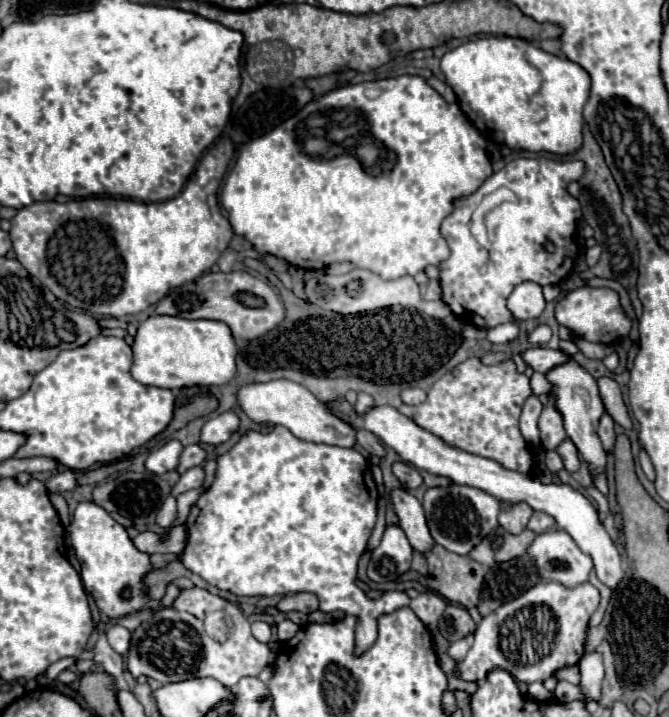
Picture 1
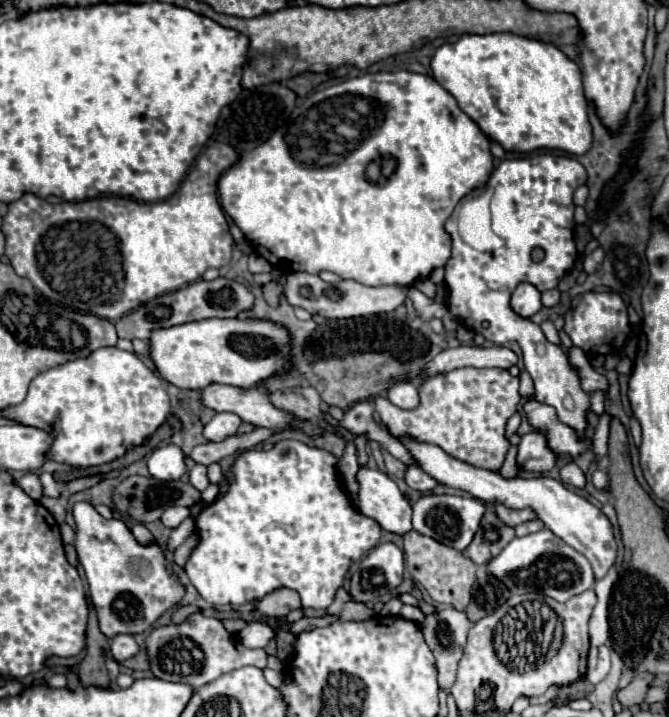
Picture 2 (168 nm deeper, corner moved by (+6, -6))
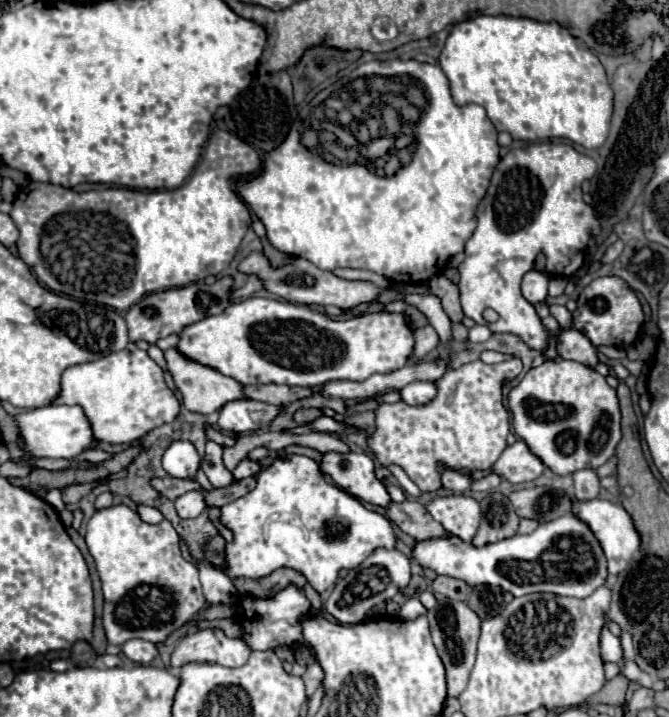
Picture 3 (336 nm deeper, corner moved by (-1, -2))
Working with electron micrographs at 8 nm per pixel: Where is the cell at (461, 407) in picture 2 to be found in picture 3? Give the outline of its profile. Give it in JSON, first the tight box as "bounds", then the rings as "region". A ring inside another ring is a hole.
{"bounds":[369,358,523,492],"region":[[[519,358],[501,362],[501,364],[485,364],[481,360],[463,364],[461,368],[447,370],[437,384],[437,396],[425,406],[409,406],[403,400],[395,404],[381,404],[377,408],[377,430],[369,436],[369,446],[375,452],[377,460],[383,466],[397,464],[407,476],[417,484],[423,492],[435,492],[441,488],[437,482],[437,464],[447,468],[489,468],[497,462],[499,454],[507,448],[507,434],[511,428],[509,410],[503,404],[503,384],[515,380],[523,372],[523,364]]]}

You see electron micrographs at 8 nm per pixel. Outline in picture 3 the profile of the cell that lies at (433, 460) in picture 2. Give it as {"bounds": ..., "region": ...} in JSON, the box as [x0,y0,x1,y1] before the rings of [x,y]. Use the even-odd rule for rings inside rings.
{"bounds":[571,498,639,574],"region":[[[573,498],[571,500],[573,506],[571,506],[571,512],[591,528],[591,532],[595,534],[595,538],[599,540],[601,548],[603,548],[603,554],[607,558],[607,570],[609,574],[619,574],[627,568],[627,564],[631,562],[631,556],[635,550],[639,550],[639,534],[633,526],[633,520],[631,516],[625,512],[625,508],[621,504],[613,504],[609,500],[601,500],[601,498],[595,498],[595,500],[577,500]]]}

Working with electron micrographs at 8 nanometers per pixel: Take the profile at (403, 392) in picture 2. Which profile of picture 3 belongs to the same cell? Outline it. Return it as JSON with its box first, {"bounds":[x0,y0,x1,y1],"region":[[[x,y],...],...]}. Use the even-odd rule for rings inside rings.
{"bounds":[399,382,437,406],"region":[[[411,382],[411,386],[405,386],[399,392],[401,392],[403,402],[411,406],[421,406],[435,398],[437,388],[435,388],[435,382]]]}

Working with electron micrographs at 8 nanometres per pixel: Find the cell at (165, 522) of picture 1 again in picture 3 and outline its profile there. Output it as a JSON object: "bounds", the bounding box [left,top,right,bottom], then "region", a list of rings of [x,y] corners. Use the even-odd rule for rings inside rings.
{"bounds":[175,492,205,518],"region":[[[187,492],[175,500],[175,510],[179,518],[197,518],[205,510],[205,500],[199,492]]]}

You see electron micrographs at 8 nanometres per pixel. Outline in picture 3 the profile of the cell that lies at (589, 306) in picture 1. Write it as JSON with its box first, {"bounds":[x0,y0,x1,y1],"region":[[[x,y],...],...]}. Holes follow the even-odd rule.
{"bounds":[573,276,643,348],"region":[[[605,276],[593,280],[583,288],[577,300],[577,310],[573,312],[573,328],[585,334],[593,346],[617,346],[627,348],[639,334],[643,324],[643,308],[635,292],[615,276]]]}

